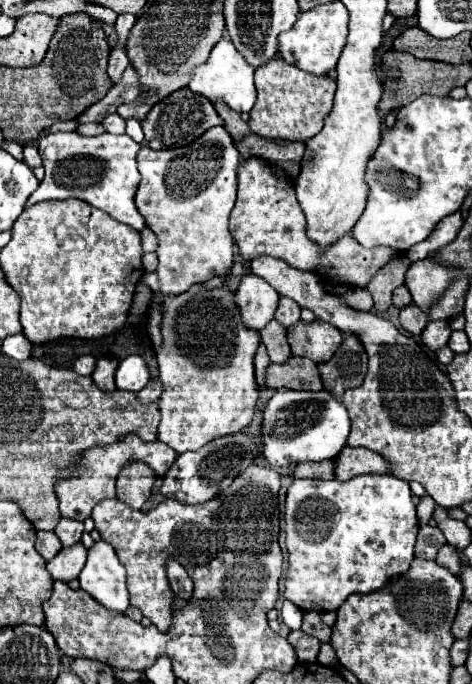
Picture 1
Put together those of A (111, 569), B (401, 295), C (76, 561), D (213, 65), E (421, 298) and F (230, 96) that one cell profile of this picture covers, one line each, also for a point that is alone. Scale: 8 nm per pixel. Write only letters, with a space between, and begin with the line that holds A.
A
B
C
D F
E

